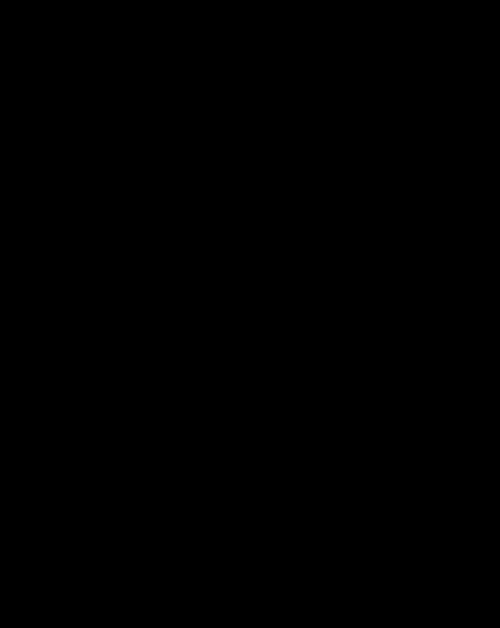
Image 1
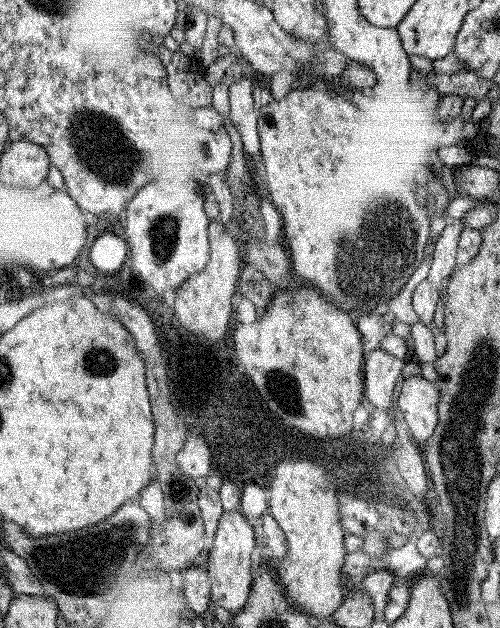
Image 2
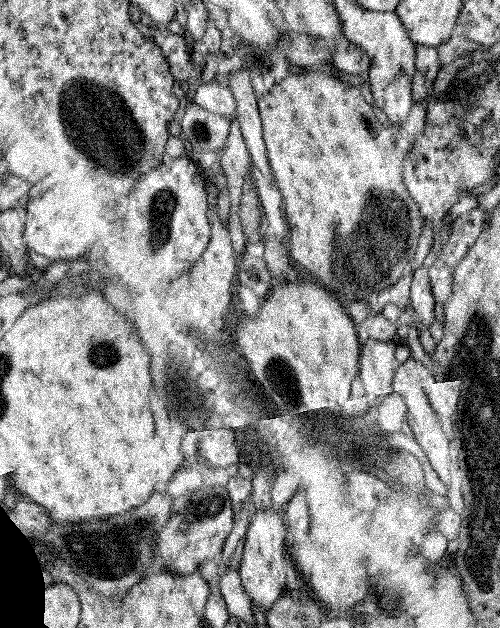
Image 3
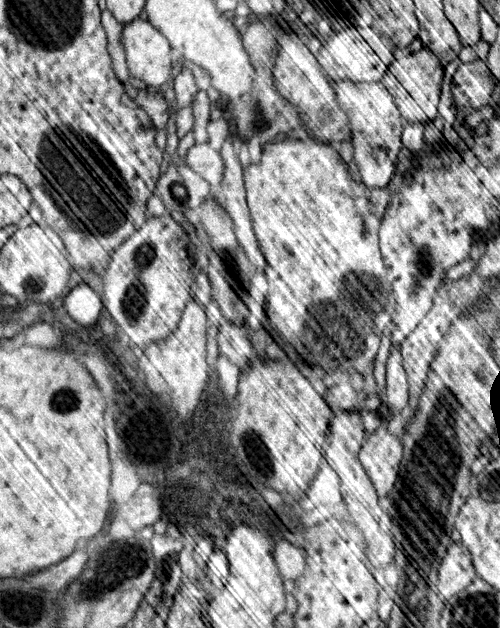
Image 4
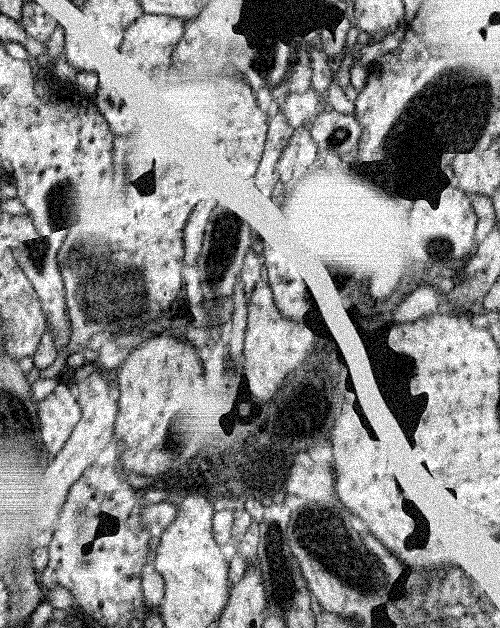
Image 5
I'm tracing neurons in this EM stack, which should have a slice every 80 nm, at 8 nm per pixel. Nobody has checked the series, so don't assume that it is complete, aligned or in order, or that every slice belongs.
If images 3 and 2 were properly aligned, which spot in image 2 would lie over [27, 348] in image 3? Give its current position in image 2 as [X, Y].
[20, 358]

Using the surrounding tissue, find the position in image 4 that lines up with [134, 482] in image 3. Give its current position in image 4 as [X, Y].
[63, 534]

